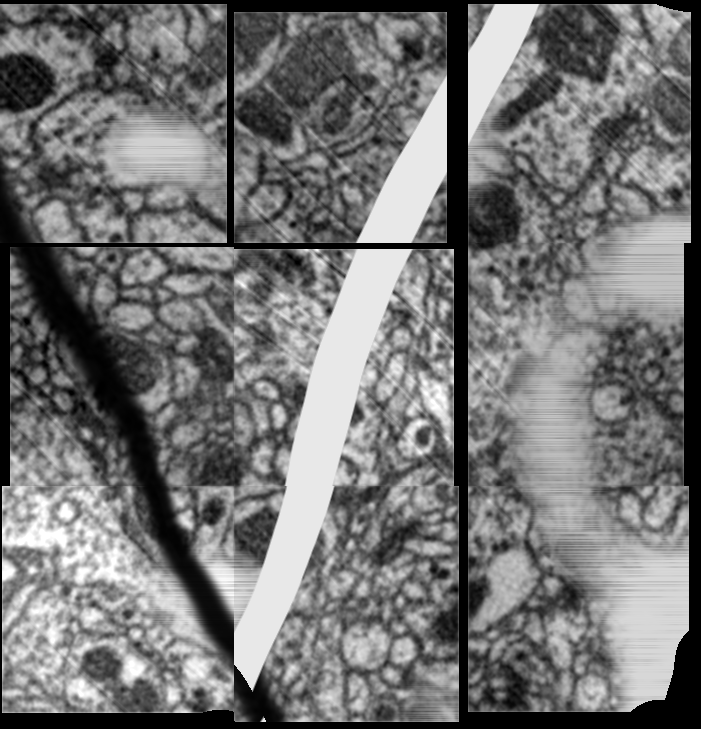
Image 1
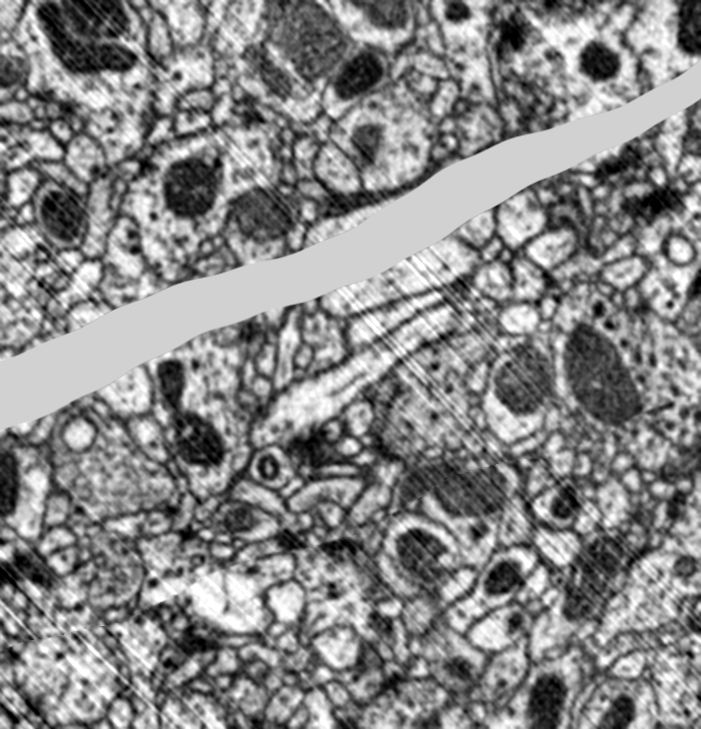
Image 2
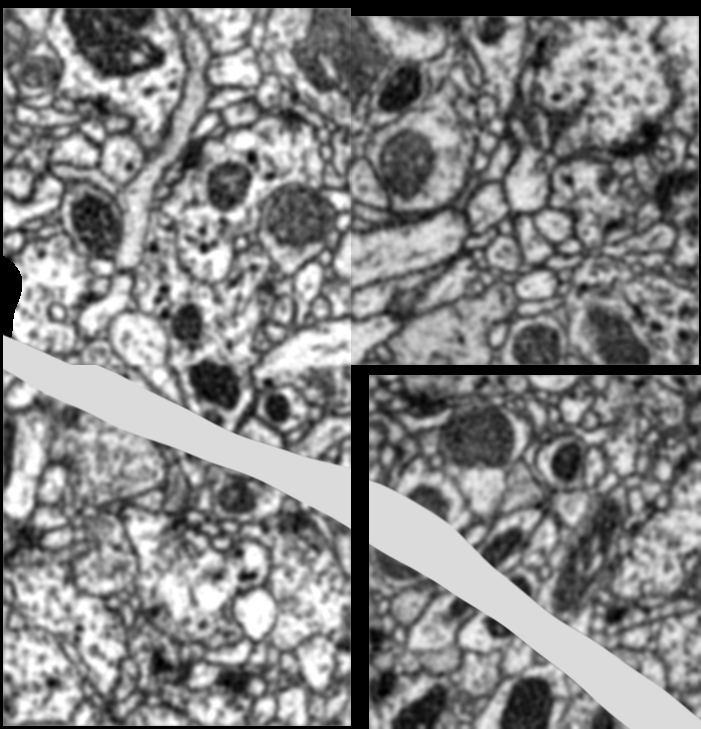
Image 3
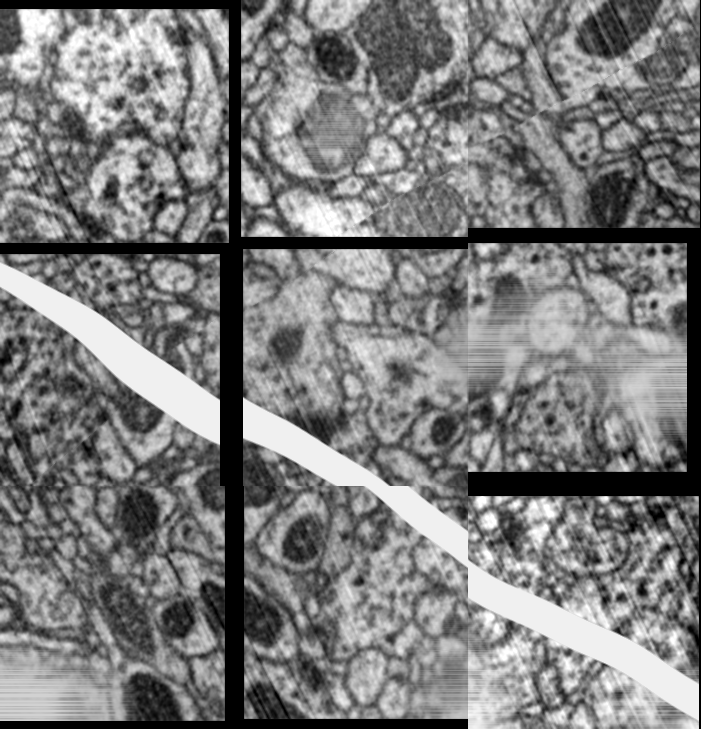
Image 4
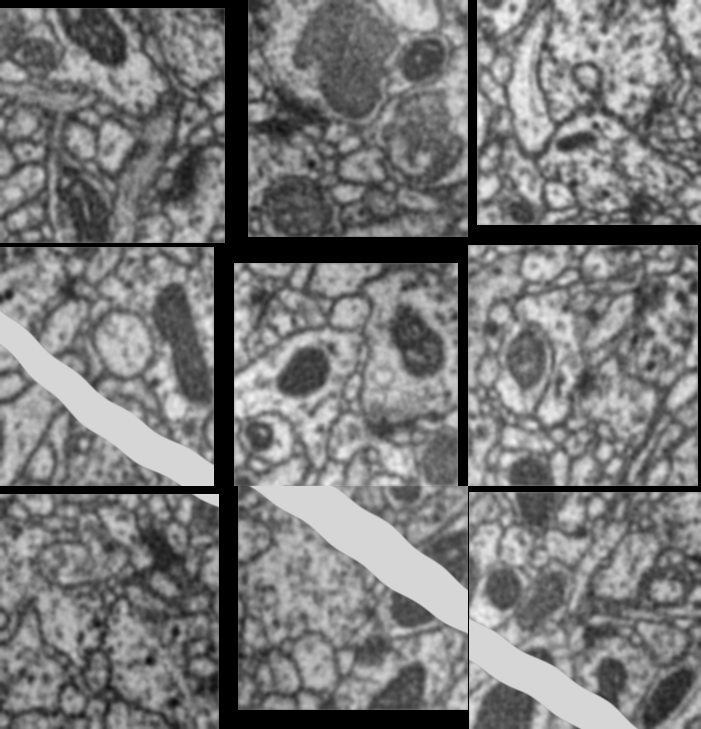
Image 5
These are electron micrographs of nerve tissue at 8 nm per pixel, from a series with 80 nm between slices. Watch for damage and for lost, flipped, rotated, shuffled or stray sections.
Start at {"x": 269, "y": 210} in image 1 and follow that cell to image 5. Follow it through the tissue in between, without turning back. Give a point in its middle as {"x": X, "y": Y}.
{"x": 365, "y": 166}

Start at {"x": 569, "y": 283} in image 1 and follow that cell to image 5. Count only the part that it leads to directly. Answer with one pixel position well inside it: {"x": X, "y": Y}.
{"x": 59, "y": 332}

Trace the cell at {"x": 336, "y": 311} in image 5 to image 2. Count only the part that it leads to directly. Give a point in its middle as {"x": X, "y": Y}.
{"x": 362, "y": 331}

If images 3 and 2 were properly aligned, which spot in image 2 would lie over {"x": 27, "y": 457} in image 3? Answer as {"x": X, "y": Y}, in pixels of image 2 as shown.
{"x": 37, "y": 474}

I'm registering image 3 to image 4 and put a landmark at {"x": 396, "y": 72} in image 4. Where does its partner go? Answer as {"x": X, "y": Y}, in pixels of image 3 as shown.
{"x": 348, "y": 85}

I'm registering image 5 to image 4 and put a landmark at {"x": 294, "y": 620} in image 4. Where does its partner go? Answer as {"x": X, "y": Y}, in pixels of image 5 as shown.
{"x": 385, "y": 601}

